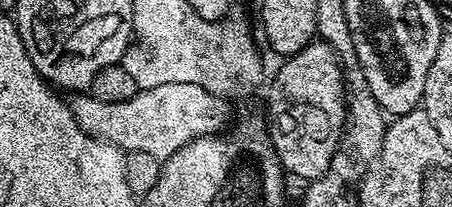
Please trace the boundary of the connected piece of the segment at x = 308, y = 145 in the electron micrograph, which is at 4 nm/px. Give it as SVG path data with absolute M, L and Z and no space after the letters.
M320 42L309 44L303 51L296 52L293 56L288 57L282 64L285 65L274 74L273 81L269 84L269 97L265 100L263 119L269 133L269 143L273 145L273 149L279 158L282 169L284 169L288 175L290 172L291 175L298 176L301 182L308 182L319 178L323 174L323 170L327 170L327 166L331 166L331 158L337 152L337 144L341 141L341 134L345 127L345 93L343 91L343 81L341 79L341 66L337 63L337 56L331 50L331 46Z

